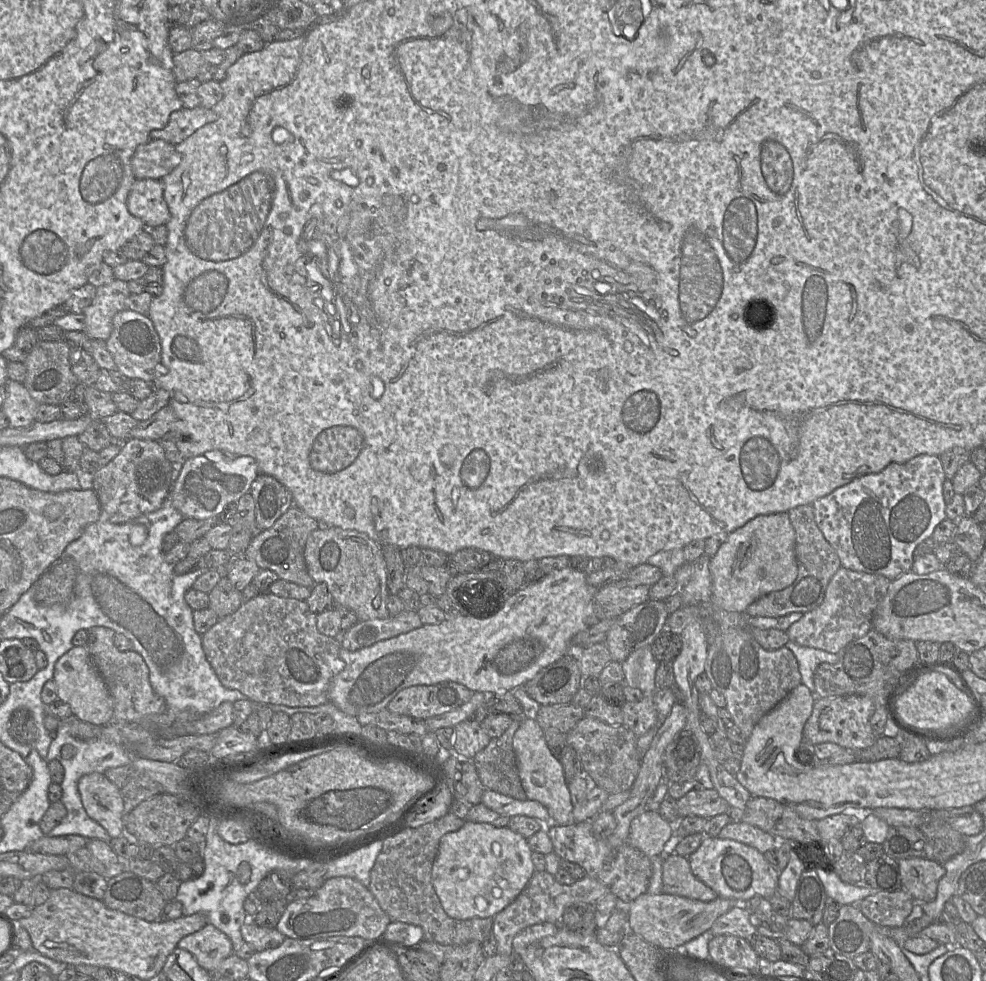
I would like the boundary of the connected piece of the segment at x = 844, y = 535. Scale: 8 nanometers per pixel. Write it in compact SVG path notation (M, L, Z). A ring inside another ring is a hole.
M921 454L905 463L892 463L879 473L854 479L815 500L812 504L815 522L836 551L842 567L893 581L911 571L917 545L932 537L935 527L947 518L943 495L945 479L942 462L936 455Z

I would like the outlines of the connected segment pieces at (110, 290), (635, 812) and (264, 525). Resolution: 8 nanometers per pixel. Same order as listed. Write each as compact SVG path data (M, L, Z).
M116 278L98 287L94 300L83 311L83 332L91 339L106 341L112 332L115 315L126 309L126 299L130 294L127 282Z
M675 702L669 716L656 733L649 750L641 760L640 770L632 788L630 789L629 798L613 810L617 827L613 834L607 838L612 847L619 848L628 841L631 821L648 809L649 800L653 796L660 782L663 780L663 763L666 748L672 742L675 735L685 728L686 721L687 714L684 705L682 703Z
M259 474L250 491L255 503L258 531L267 530L294 505L291 493L272 476Z

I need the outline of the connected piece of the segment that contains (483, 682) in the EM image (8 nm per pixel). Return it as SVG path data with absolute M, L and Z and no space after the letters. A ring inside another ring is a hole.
M568 566L546 574L537 581L526 582L508 595L502 607L489 617L476 618L449 613L439 624L423 624L419 628L356 651L341 647L339 656L345 662L345 668L330 682L328 702L356 717L361 713L378 712L386 708L400 690L414 685L452 681L473 692L485 694L511 691L524 686L541 669L571 652L571 639L574 635L599 621L593 618L593 599L598 588L589 585L586 577L585 572Z

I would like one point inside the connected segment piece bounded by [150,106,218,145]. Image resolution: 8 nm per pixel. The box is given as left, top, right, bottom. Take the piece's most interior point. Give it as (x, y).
(184, 122)

